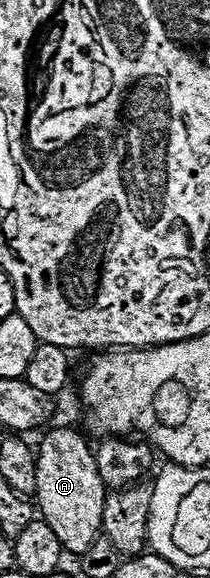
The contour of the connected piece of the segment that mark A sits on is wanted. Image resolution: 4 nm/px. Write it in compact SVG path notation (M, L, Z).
M53 427L36 447L36 507L40 518L56 533L63 552L80 557L101 532L108 488L100 481L91 444L86 444L85 437L70 427Z

